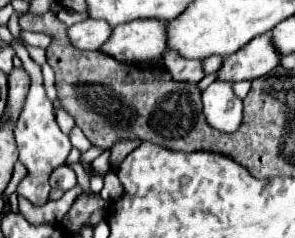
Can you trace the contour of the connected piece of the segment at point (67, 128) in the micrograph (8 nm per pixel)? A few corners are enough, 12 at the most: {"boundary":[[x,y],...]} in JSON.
{"boundary":[[57,102],[57,124],[65,134],[75,128],[73,118]]}

